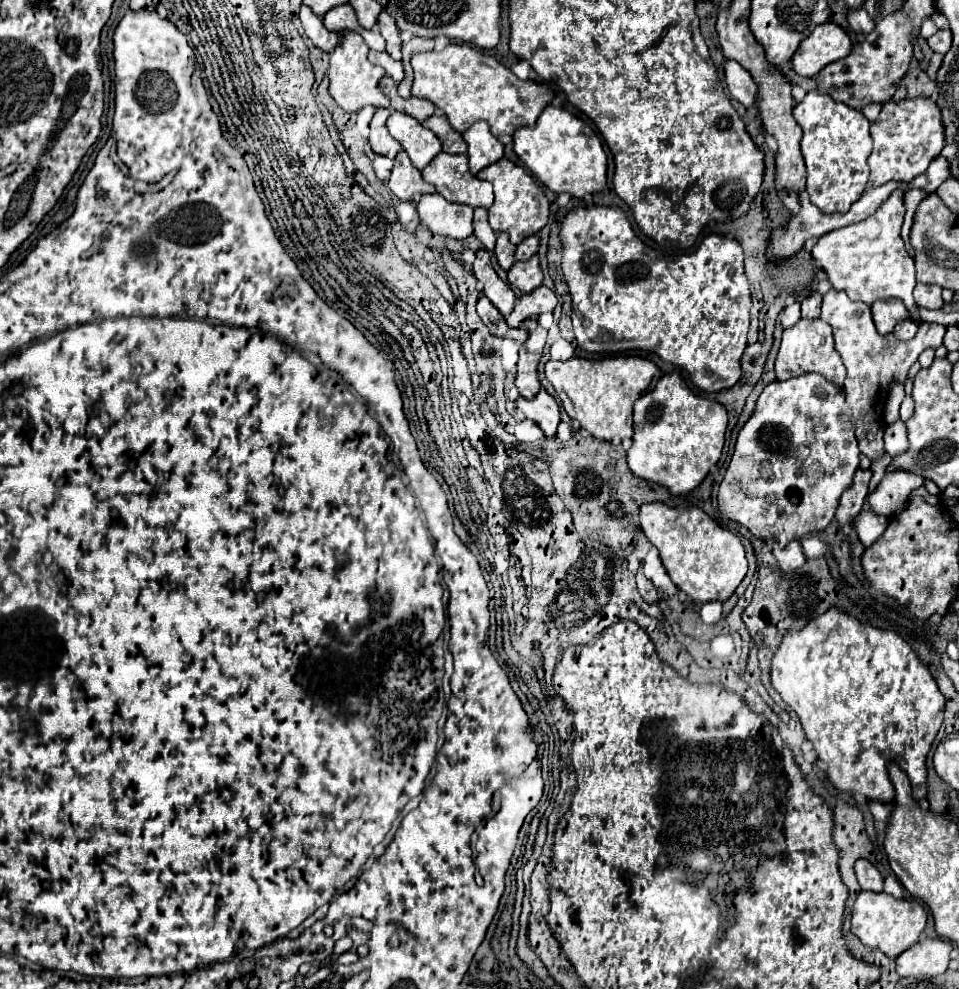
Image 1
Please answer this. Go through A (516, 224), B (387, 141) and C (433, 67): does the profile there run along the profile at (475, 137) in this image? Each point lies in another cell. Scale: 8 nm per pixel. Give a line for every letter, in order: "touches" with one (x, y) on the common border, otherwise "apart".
A: touches (488, 165)
B: apart
C: touches (488, 126)

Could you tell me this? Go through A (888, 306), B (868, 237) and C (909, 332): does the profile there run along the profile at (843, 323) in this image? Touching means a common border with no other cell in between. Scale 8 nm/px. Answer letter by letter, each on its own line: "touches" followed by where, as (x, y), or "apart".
A: touches (875, 324)
B: touches (850, 297)
C: touches (908, 339)

